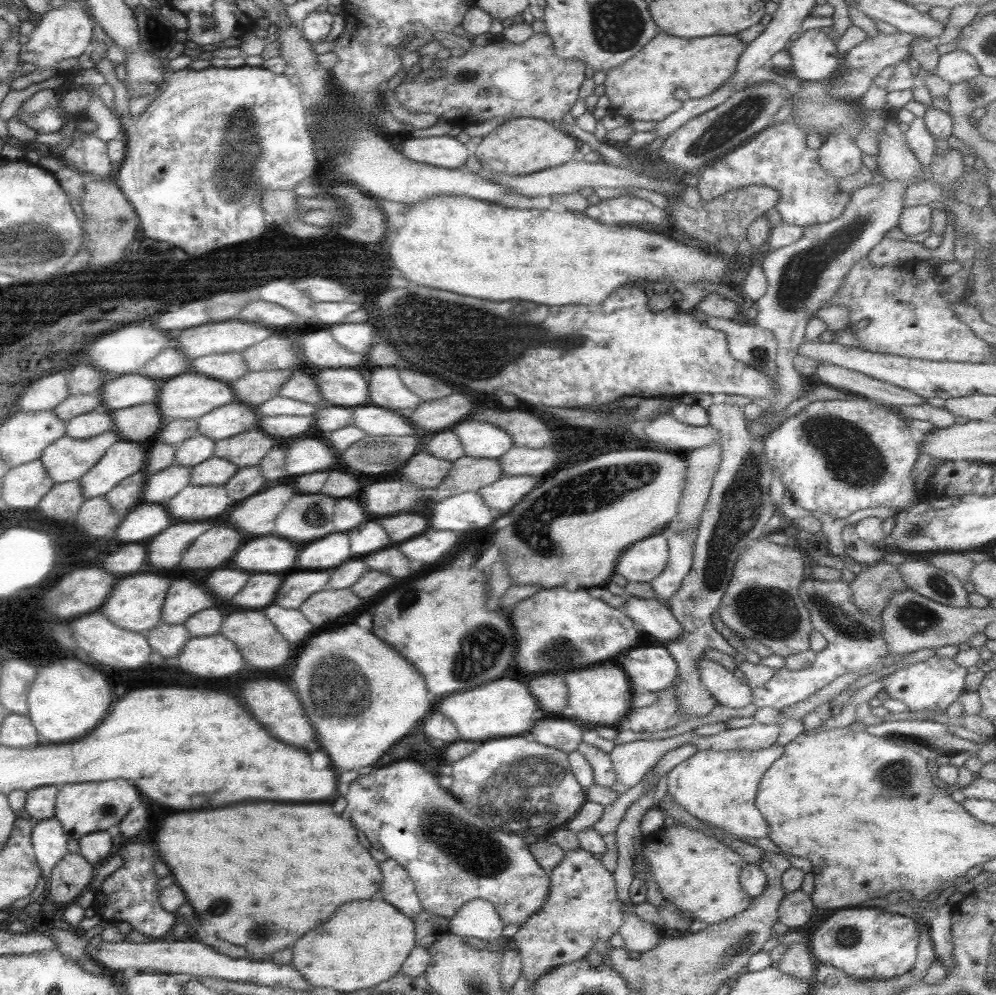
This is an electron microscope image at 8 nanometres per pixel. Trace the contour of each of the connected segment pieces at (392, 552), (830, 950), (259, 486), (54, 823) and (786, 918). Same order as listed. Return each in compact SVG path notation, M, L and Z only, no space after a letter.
M389 548L389 550L369 554L363 561L367 565L367 570L385 573L392 579L397 580L397 582L413 577L411 576L413 570L409 567L409 561L397 548Z
M877 907L839 909L831 914L807 941L808 950L816 964L827 964L851 978L892 979L907 972L915 964L918 946L916 921L891 914Z
M257 465L238 468L237 472L223 484L223 487L229 499L240 501L265 488L265 477Z
M53 817L34 822L30 837L36 864L40 869L36 886L34 886L29 896L30 900L34 902L43 892L44 885L51 875L53 866L61 860L63 855L68 853L67 849L65 849L68 836L59 821Z
M799 889L790 894L784 894L776 911L777 921L788 929L803 927L811 917L813 909L810 896Z

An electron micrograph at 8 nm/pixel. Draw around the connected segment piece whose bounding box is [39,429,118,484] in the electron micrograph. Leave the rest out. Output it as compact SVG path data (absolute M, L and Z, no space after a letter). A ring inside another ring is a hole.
M112 429L88 439L63 435L43 448L39 461L55 484L78 480L97 464L117 438Z

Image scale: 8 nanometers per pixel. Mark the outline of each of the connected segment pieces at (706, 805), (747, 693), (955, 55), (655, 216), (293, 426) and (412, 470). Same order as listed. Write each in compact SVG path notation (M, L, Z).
M776 742L767 748L752 751L696 750L689 758L677 763L666 774L666 793L693 818L705 822L707 825L717 826L717 829L723 829L729 834L733 834L735 839L767 837L767 822L755 808L755 793L761 775L769 768L769 765L775 762L776 758L781 756L782 750L783 745Z
M703 658L697 660L700 686L705 687L716 700L716 704L729 708L743 708L751 702L751 691L745 680L735 678L733 672L726 670L717 662Z
M955 49L938 56L933 74L948 84L955 84L967 82L967 80L979 76L980 72L975 60L969 54Z
M621 194L618 197L600 199L597 204L587 205L583 212L603 225L635 226L647 222L653 226L666 225L669 229L673 228L673 220L669 218L667 209L643 196L632 198Z
M267 416L258 420L258 429L273 439L299 436L313 426L313 418L309 416Z
M420 449L405 462L401 470L401 478L421 487L421 490L430 491L443 480L451 464L452 462L438 460Z

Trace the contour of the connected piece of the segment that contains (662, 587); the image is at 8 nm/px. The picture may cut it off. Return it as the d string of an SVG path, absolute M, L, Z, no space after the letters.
M696 526L667 537L667 564L663 566L661 574L649 581L657 602L667 605L667 600L677 592L681 581L689 572L695 534Z

